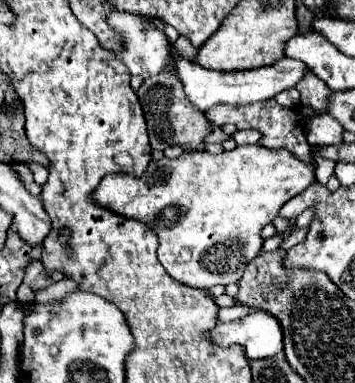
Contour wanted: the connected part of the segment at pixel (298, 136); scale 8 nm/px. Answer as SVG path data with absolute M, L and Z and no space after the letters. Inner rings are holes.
M263 100L263 102L255 102L255 104L245 104L245 106L215 104L209 110L205 110L203 114L211 124L217 124L217 126L229 122L229 124L235 124L239 130L245 130L245 128L257 130L261 134L261 140L259 140L261 146L265 146L265 148L285 148L295 158L299 158L301 162L313 164L313 160L309 158L311 156L311 146L307 144L305 130L303 130L305 122L299 120L299 110L297 108L279 106L275 100Z

